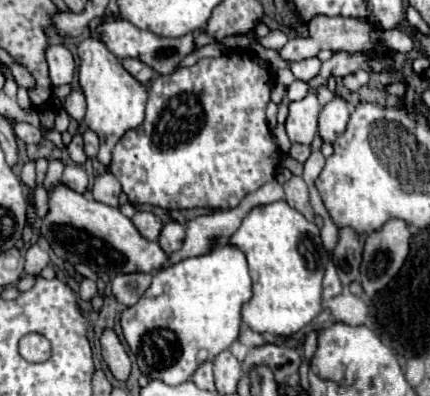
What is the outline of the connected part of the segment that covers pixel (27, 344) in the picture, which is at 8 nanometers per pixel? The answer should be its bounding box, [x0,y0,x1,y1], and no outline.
[19,334,51,362]

